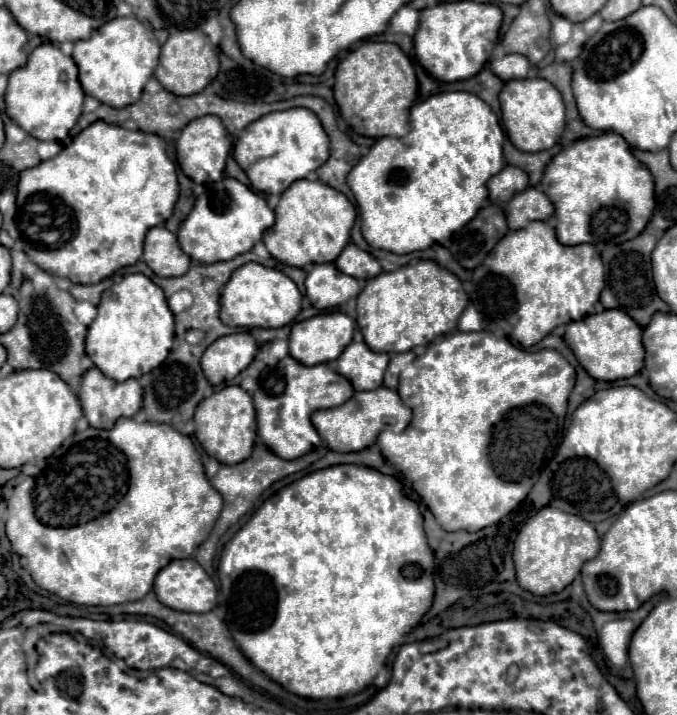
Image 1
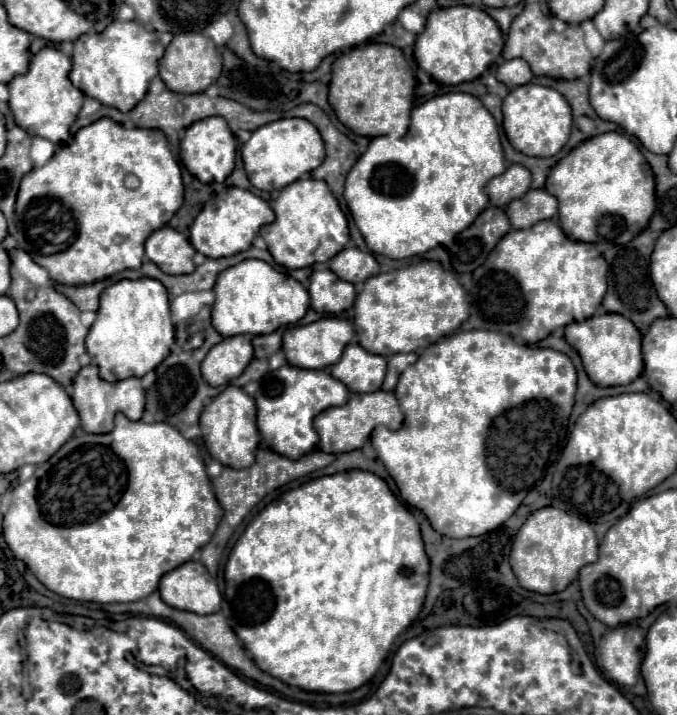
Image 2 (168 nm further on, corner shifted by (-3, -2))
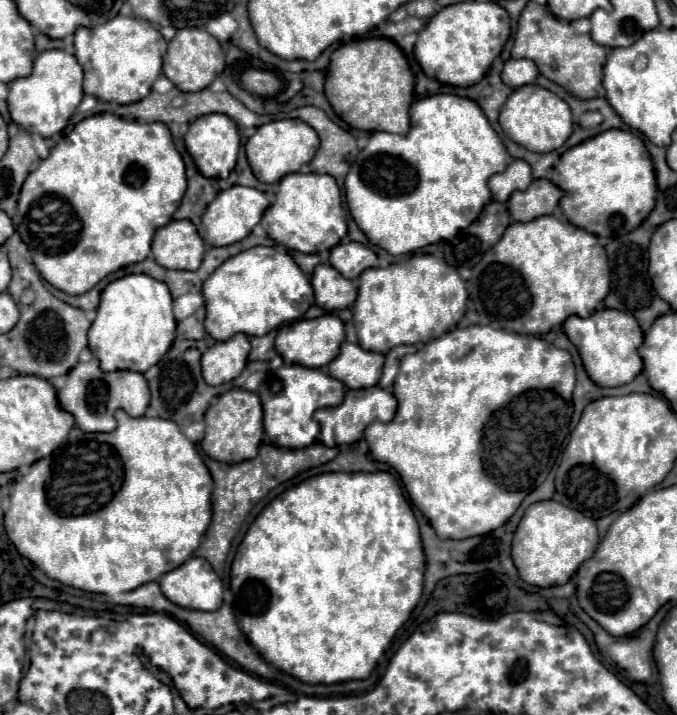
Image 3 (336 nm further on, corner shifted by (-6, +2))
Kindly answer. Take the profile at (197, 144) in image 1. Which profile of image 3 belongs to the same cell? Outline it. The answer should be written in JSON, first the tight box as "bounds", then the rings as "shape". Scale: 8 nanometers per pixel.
{"bounds":[184,115,240,179],"shape":[[[202,115],[198,117],[188,133],[184,135],[184,143],[188,153],[192,155],[196,167],[204,177],[212,179],[226,179],[230,171],[236,167],[236,157],[240,151],[240,133],[236,123],[228,115]]]}

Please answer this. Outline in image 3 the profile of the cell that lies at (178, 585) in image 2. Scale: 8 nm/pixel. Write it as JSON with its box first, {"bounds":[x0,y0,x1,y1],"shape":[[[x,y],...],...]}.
{"bounds":[160,557,222,611],"shape":[[[190,557],[160,577],[164,595],[186,609],[216,611],[222,605],[222,581],[202,557]]]}

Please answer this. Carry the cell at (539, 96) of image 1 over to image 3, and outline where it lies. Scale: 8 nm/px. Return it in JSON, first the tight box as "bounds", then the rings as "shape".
{"bounds":[500,85,572,153],"shape":[[[528,85],[528,87],[514,89],[512,95],[506,99],[500,111],[500,125],[504,133],[520,147],[536,153],[546,153],[558,149],[570,137],[572,113],[570,107],[552,91],[540,85]]]}

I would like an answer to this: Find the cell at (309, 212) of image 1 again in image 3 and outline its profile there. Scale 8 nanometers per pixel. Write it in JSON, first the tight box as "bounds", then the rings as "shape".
{"bounds":[260,173,346,253],"shape":[[[290,173],[280,181],[276,201],[262,215],[260,225],[276,241],[288,249],[302,253],[322,253],[332,249],[346,237],[346,215],[342,209],[340,189],[332,175]]]}

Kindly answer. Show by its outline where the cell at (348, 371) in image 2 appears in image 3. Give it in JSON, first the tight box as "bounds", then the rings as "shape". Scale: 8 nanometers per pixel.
{"bounds":[328,343,384,389],"shape":[[[342,343],[340,353],[328,365],[328,375],[340,379],[350,389],[374,387],[380,379],[384,355],[364,351],[358,343]]]}

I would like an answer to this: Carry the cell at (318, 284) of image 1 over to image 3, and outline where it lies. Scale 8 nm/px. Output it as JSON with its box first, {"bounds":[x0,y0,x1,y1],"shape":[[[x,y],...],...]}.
{"bounds":[312,265,356,311],"shape":[[[318,265],[312,275],[316,305],[324,311],[346,309],[356,301],[356,287],[344,279],[332,265]]]}

